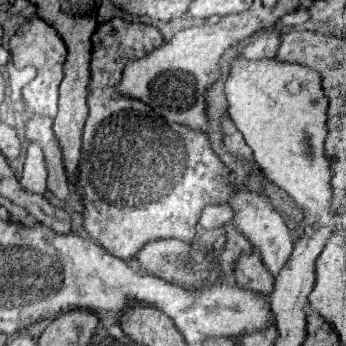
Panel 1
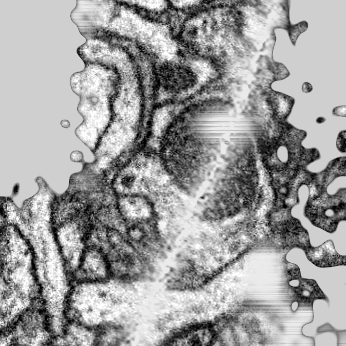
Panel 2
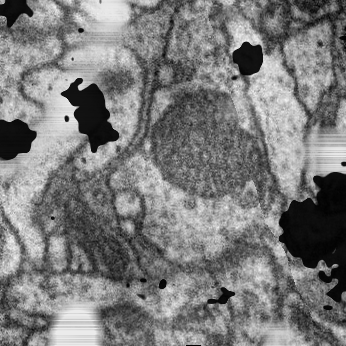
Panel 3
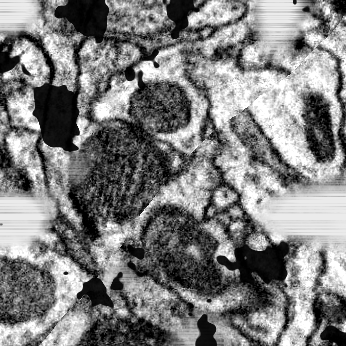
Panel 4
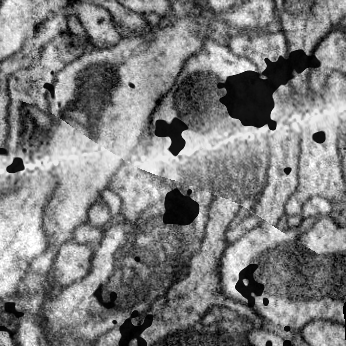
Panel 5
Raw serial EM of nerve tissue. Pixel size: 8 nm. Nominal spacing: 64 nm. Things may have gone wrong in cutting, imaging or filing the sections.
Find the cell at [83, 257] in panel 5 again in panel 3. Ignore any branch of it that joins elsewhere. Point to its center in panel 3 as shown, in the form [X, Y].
[79, 261]

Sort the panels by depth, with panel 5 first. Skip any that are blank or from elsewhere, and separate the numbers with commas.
5, 4, 1, 2, 3

